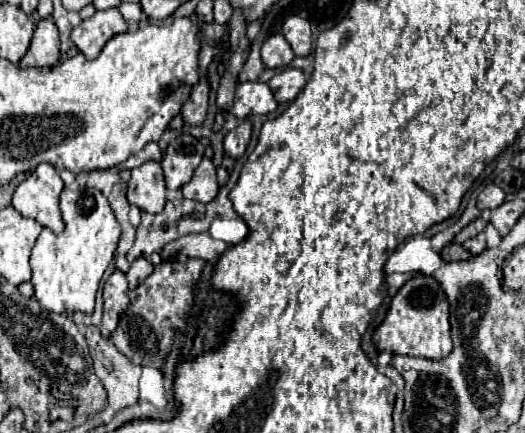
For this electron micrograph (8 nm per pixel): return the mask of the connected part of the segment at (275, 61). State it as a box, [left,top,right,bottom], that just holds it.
[261,33,295,69]

